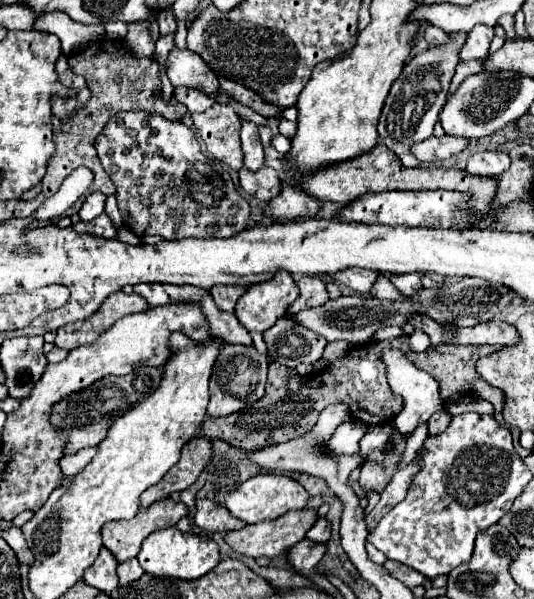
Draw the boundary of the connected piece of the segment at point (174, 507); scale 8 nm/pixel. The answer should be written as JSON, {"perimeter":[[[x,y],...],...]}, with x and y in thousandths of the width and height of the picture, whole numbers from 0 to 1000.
{"perimeter":[[[320,831],[298,835],[279,848],[264,848],[257,861],[245,868],[200,871],[189,881],[193,912],[204,915],[223,938],[234,938],[260,925],[268,902],[283,888],[331,878],[331,871],[350,861],[354,861],[354,848],[343,838],[324,838]]]}

